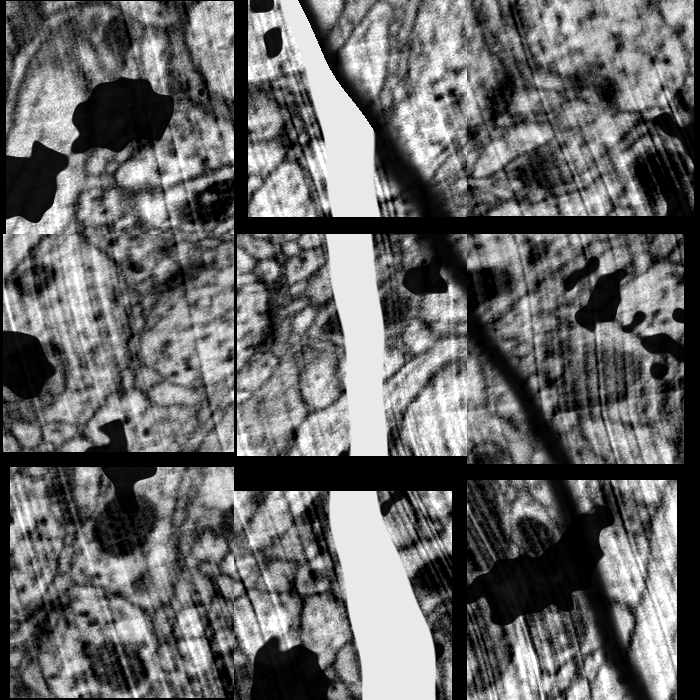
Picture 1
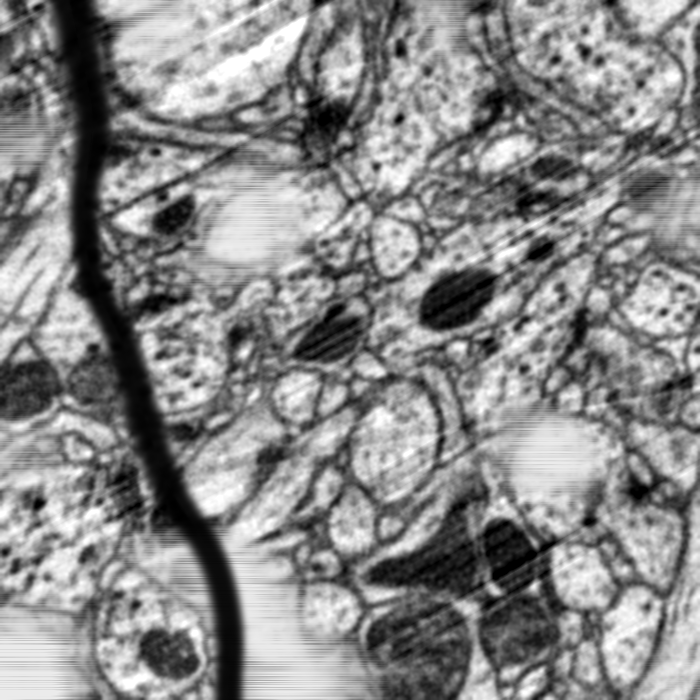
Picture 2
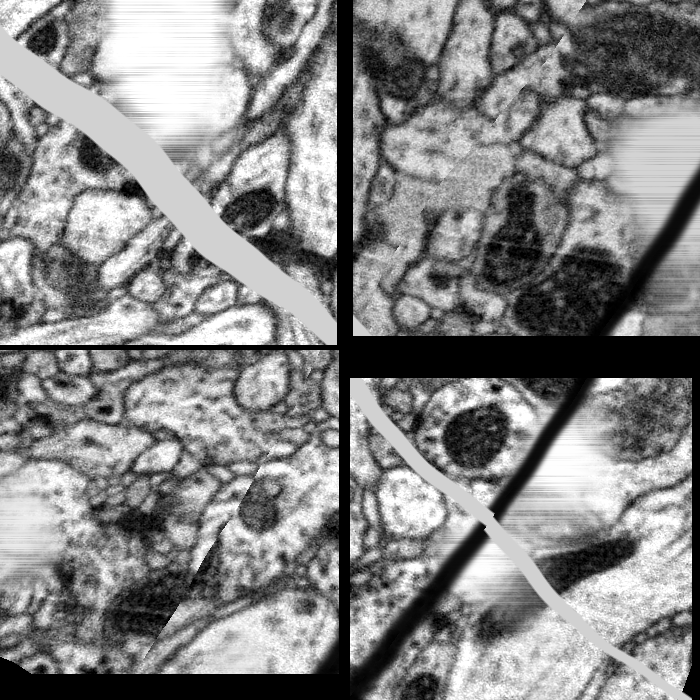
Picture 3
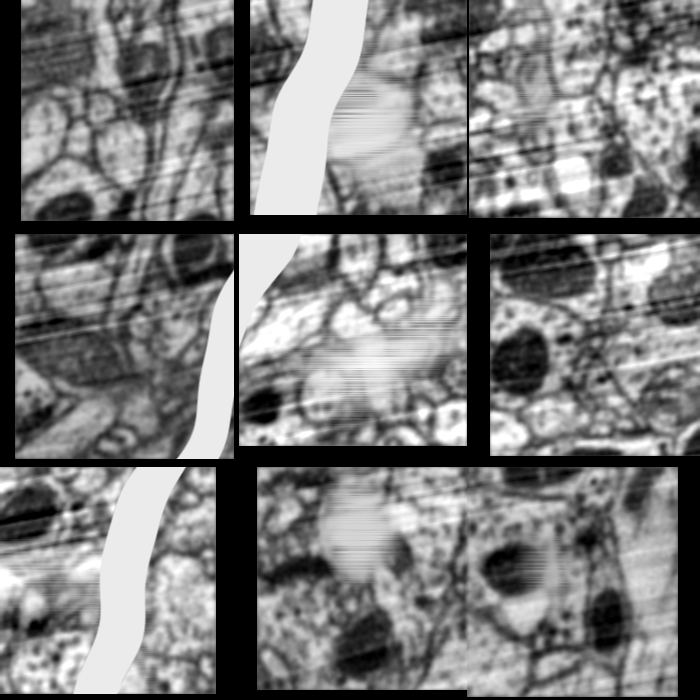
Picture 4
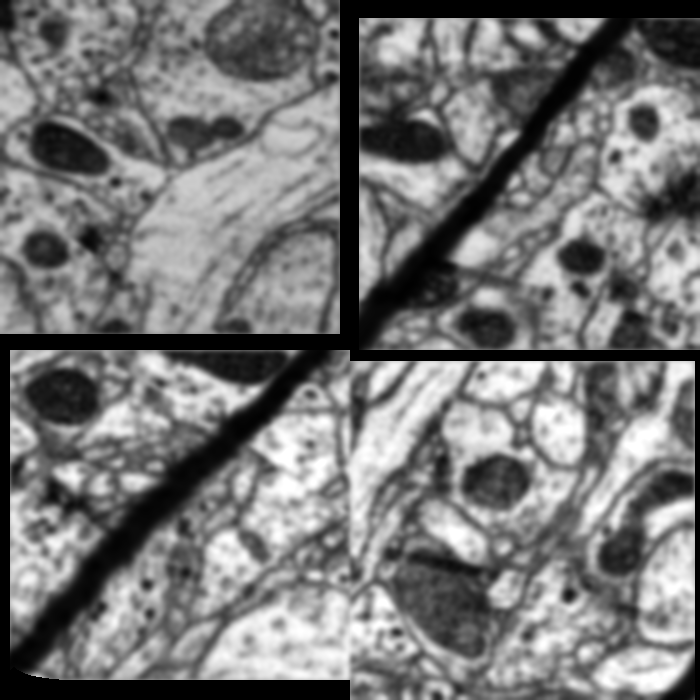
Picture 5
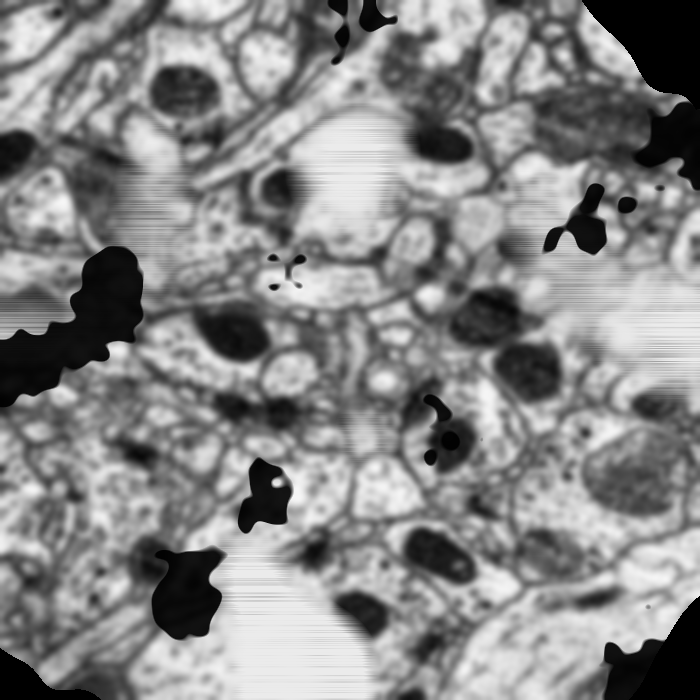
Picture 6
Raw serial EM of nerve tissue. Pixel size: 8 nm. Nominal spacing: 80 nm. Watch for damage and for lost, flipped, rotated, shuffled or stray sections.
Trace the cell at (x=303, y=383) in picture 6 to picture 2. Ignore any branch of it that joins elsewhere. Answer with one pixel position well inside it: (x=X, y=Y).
(x=396, y=246)

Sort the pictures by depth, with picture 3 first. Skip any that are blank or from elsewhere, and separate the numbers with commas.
3, 4, 6, 5, 1, 2

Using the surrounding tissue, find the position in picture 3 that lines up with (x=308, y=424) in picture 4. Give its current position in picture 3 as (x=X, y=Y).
(x=232, y=415)

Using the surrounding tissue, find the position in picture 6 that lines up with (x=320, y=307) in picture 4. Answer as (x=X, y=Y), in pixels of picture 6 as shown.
(x=338, y=289)

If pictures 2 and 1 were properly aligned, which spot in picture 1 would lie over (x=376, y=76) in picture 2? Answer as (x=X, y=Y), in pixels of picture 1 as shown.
(x=397, y=70)

